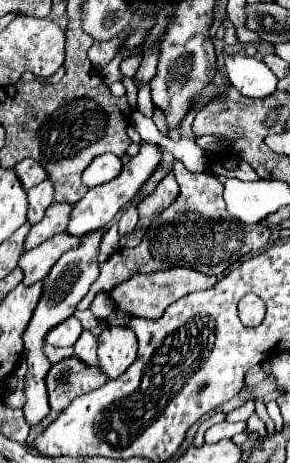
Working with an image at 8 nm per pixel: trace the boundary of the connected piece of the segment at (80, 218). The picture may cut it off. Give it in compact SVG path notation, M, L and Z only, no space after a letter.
M143 143L141 145L141 151L135 157L131 157L131 161L123 167L121 175L115 181L109 181L107 185L89 189L87 195L81 201L75 203L75 209L71 213L71 221L67 225L67 233L71 233L71 235L85 235L91 229L95 231L95 229L101 229L103 225L111 223L117 217L119 209L123 209L125 205L129 205L131 199L141 191L141 187L147 183L147 179L159 167L161 157L163 157L161 155L161 149L155 143Z

